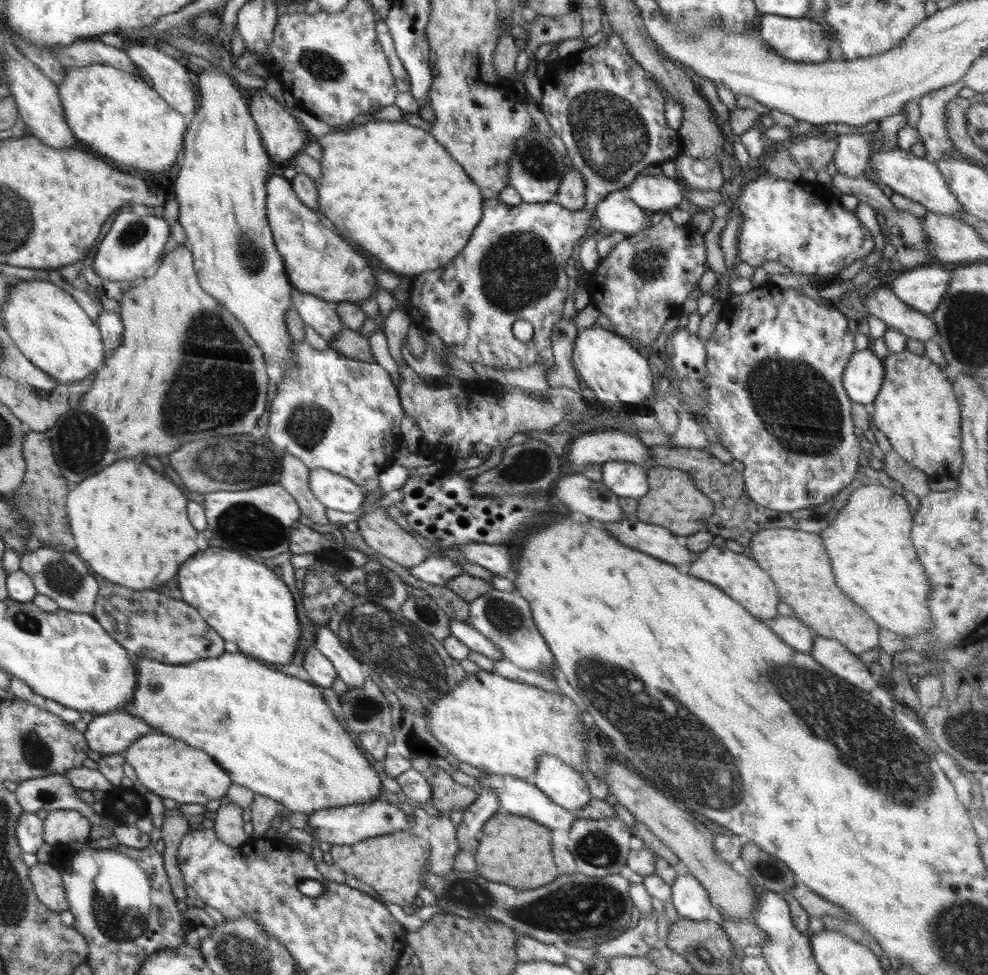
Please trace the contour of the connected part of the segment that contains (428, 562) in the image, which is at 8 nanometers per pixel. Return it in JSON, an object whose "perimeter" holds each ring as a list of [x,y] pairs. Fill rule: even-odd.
{"perimeter":[[[428,556],[422,564],[410,567],[410,576],[438,585],[445,585],[462,573],[464,573],[462,566],[448,557]]]}

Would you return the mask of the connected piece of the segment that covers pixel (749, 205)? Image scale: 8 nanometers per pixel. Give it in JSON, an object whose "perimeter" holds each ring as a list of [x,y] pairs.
{"perimeter":[[[762,175],[750,180],[738,199],[743,221],[738,237],[738,261],[754,268],[762,267],[765,262],[780,262],[795,275],[813,275],[817,278],[838,276],[842,270],[864,258],[874,250],[874,238],[866,226],[856,217],[855,212],[844,210],[841,198],[828,196],[828,188],[819,182],[804,180],[788,181]]]}

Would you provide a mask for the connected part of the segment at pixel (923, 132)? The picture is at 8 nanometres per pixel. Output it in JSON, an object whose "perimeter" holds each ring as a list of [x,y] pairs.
{"perimeter":[[[960,79],[954,84],[945,86],[935,90],[934,92],[925,94],[920,98],[920,118],[916,121],[918,122],[915,127],[916,130],[920,133],[920,142],[926,147],[926,158],[929,156],[934,158],[934,163],[936,164],[944,153],[950,152],[953,145],[947,136],[947,127],[946,127],[946,104],[958,96],[960,89],[964,88],[964,79]]]}

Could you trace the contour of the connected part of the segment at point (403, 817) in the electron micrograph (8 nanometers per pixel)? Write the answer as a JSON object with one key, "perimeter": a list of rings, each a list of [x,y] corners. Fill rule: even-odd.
{"perimeter":[[[374,799],[370,803],[352,803],[341,807],[330,807],[315,813],[308,813],[308,825],[312,833],[320,842],[330,845],[353,845],[366,838],[378,837],[382,834],[392,834],[400,830],[411,830],[414,818],[410,819],[406,813],[386,800]]]}

